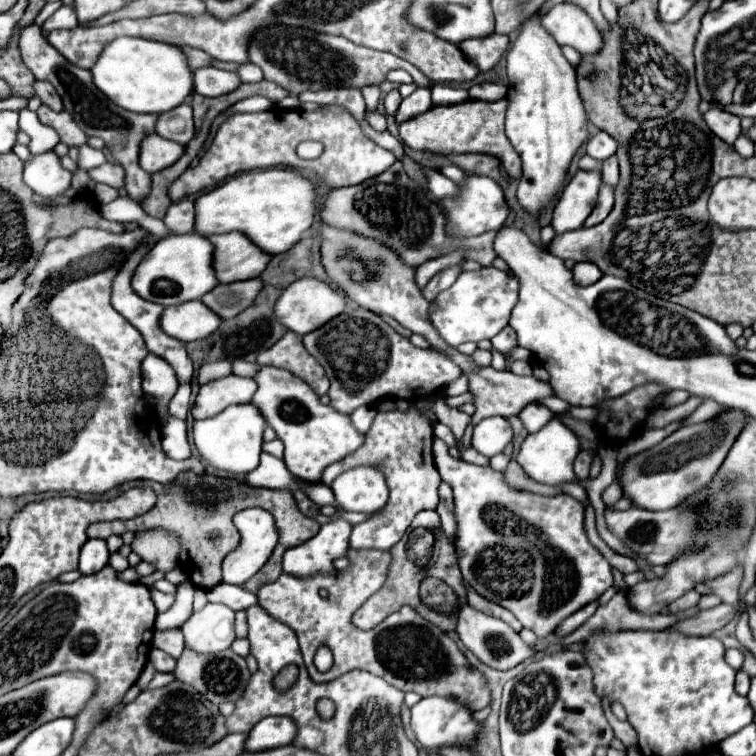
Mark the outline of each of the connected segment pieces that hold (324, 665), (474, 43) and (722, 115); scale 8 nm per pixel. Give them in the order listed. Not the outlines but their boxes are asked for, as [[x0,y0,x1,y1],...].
[[314,645,333,672],[460,34,508,70],[702,106,742,144]]

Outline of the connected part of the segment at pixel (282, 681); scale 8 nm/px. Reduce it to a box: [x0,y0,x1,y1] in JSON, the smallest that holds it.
[274,666,298,690]

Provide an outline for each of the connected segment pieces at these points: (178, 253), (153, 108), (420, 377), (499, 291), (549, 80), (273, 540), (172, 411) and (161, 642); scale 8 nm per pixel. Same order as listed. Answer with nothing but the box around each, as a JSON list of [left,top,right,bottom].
[[132,232,218,306],[90,38,192,114],[304,308,462,414],[428,266,518,348],[506,16,588,216],[222,508,278,586],[168,384,190,420],[154,628,184,658]]

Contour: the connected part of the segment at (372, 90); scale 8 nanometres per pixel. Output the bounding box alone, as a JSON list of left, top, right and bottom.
[362,86,380,110]

